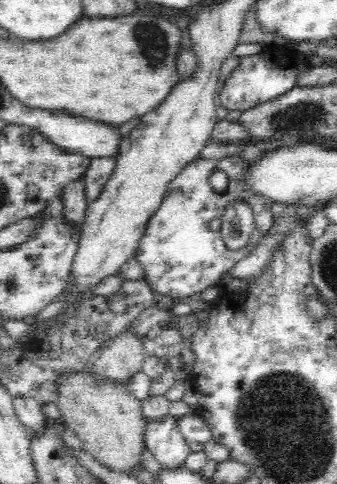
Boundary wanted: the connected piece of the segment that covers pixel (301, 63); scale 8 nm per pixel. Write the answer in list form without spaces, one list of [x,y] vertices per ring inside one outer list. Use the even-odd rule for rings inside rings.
[[[284,46],[265,47],[260,53],[248,54],[242,57],[242,61],[229,78],[223,82],[219,92],[221,106],[228,110],[245,111],[260,103],[268,102],[286,94],[296,88],[296,81],[302,72],[306,72],[310,64],[309,56],[305,53],[288,50]]]

